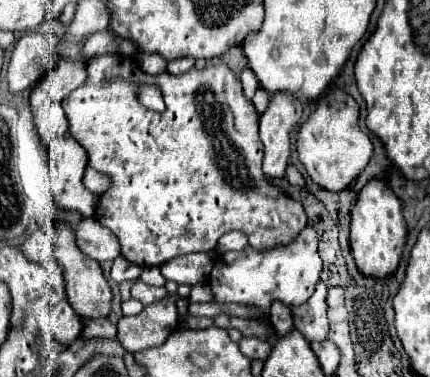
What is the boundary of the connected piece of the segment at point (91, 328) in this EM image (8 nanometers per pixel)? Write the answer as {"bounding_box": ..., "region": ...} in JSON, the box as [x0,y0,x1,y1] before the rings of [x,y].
{"bounding_box":[82,319,116,339],"region":[[[110,319],[84,321],[82,339],[116,339],[116,325]]]}

